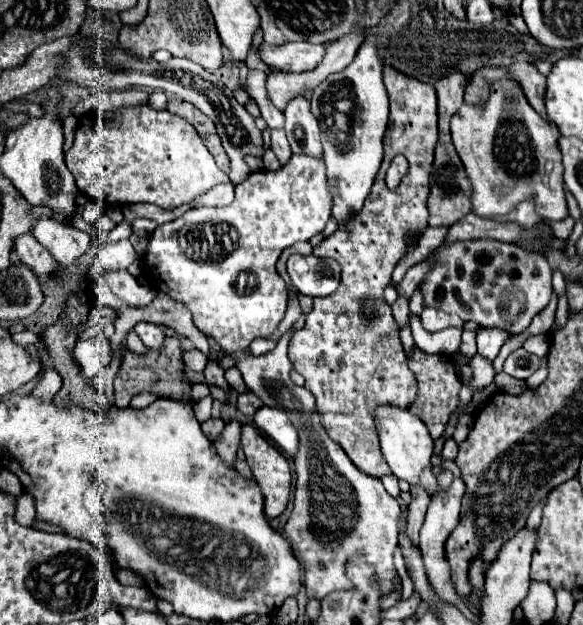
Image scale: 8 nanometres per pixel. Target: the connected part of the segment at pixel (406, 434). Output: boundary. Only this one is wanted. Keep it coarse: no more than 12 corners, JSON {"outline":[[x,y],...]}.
{"outline":[[375,408],[391,472],[435,494],[433,440],[407,408]]}

